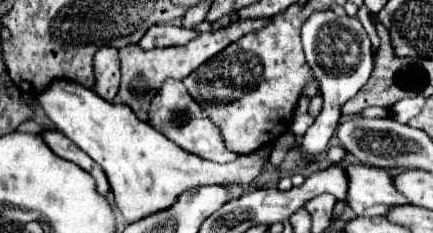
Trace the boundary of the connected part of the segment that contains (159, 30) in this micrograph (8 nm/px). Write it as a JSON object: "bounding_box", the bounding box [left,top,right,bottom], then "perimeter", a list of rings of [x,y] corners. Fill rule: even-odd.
{"bounding_box":[140,25,198,51],"perimeter":[[[154,25],[152,29],[148,29],[148,33],[140,39],[140,47],[144,51],[150,49],[158,49],[158,47],[174,47],[174,45],[184,45],[188,43],[192,37],[197,37],[198,32],[195,30],[187,30],[183,27],[175,25]]]}

